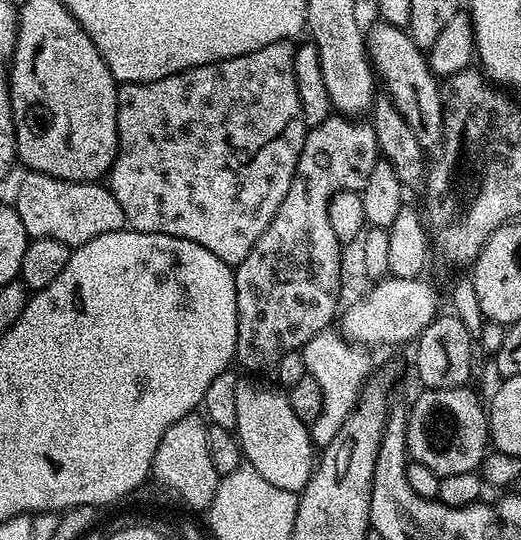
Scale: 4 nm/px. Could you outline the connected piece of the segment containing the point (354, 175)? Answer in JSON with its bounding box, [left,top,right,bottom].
[235,115,379,374]

